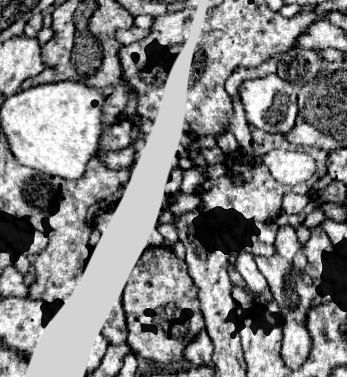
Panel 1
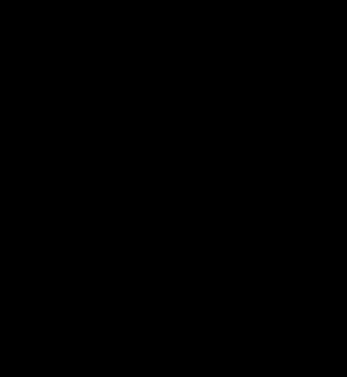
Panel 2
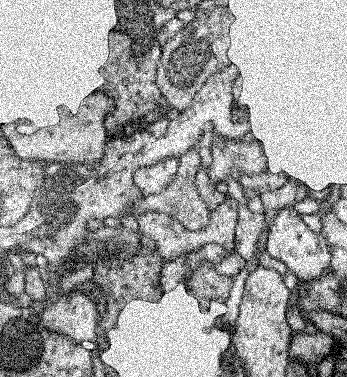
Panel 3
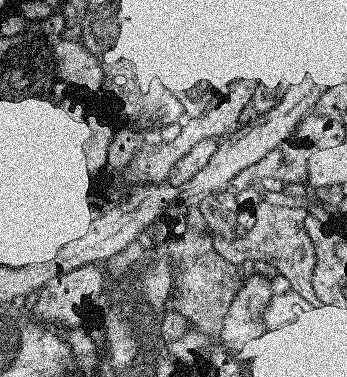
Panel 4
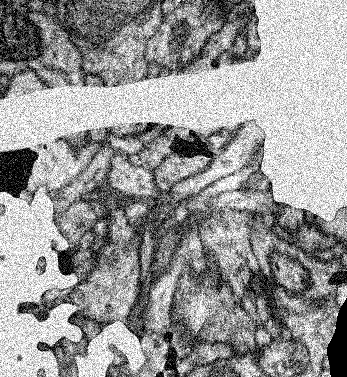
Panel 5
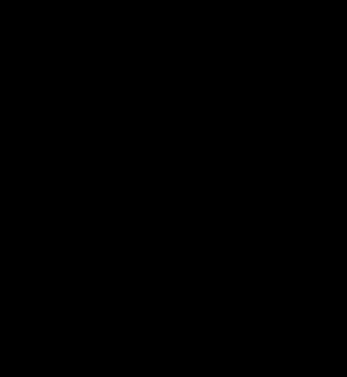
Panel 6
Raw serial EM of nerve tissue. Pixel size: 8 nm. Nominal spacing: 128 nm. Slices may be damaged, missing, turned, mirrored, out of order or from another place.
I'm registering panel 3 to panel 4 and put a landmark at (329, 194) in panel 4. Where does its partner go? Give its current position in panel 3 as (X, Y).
(344, 192)

